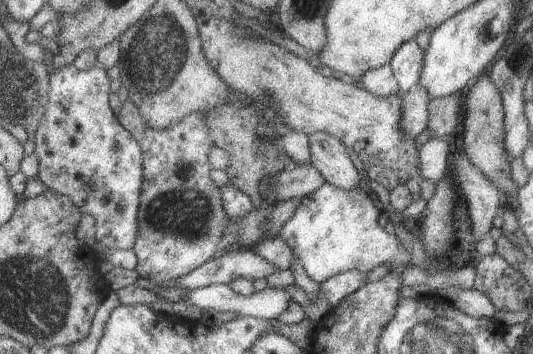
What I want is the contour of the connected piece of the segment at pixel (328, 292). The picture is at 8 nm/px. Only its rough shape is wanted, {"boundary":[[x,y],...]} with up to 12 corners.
{"boundary":[[365,270],[331,276],[319,283],[316,298],[335,307],[365,284]]}

